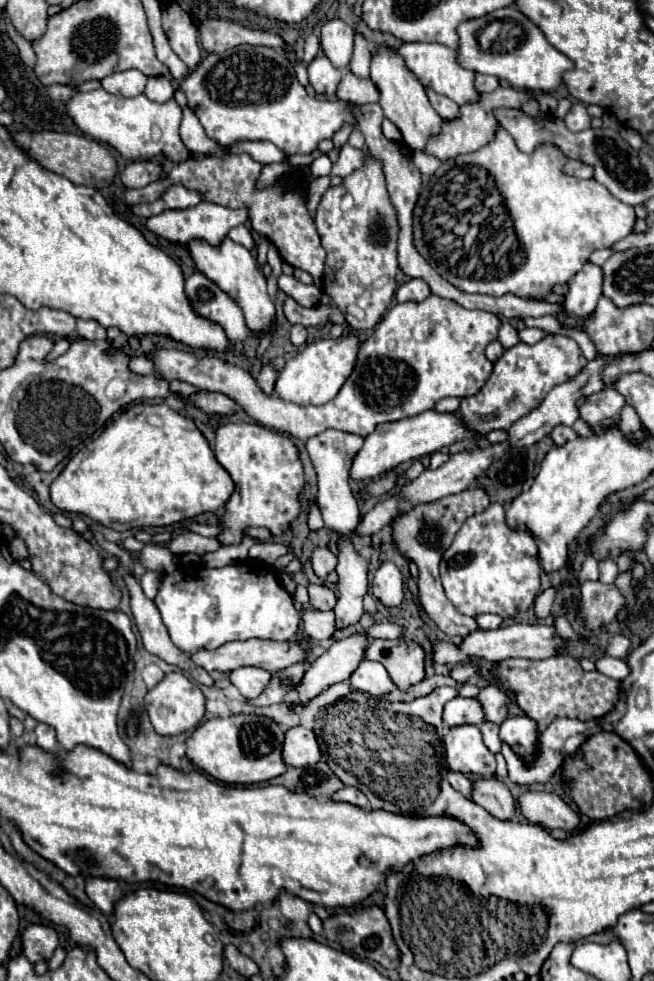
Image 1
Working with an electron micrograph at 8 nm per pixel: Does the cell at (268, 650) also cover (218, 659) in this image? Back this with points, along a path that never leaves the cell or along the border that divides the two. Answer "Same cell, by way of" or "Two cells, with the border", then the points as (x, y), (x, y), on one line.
Same cell, by way of (245, 657)

